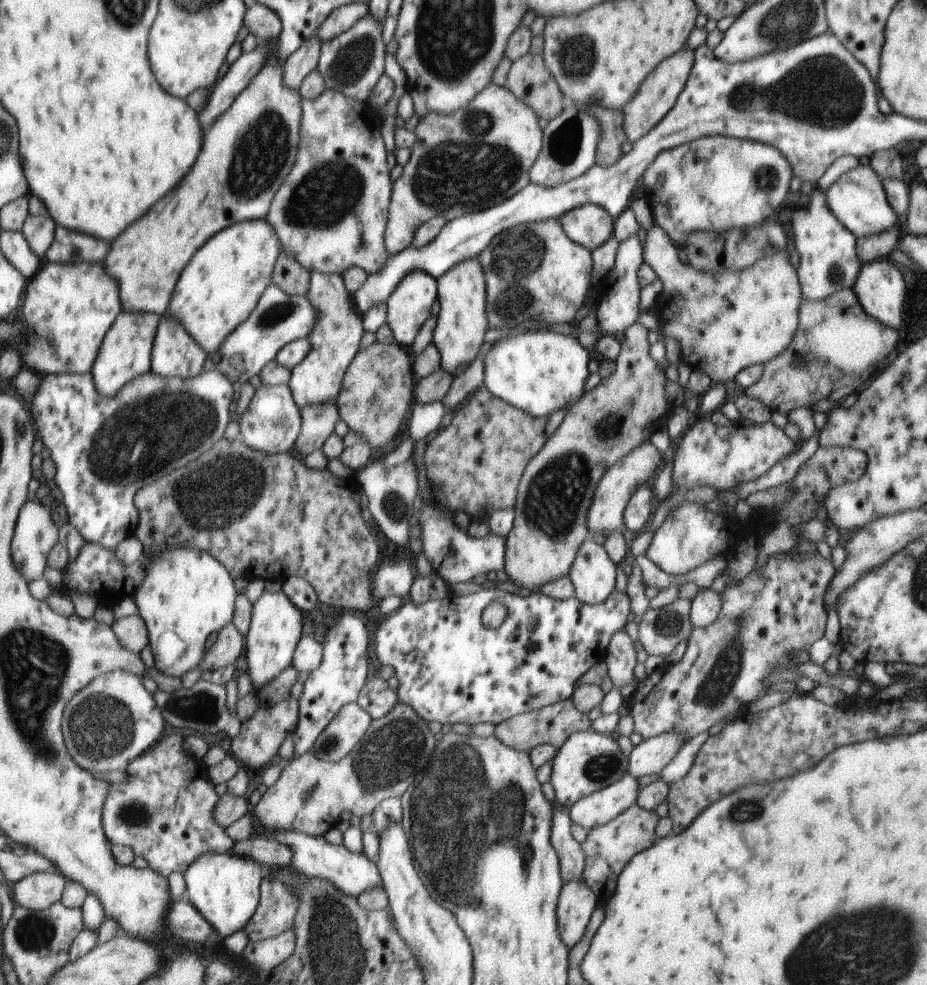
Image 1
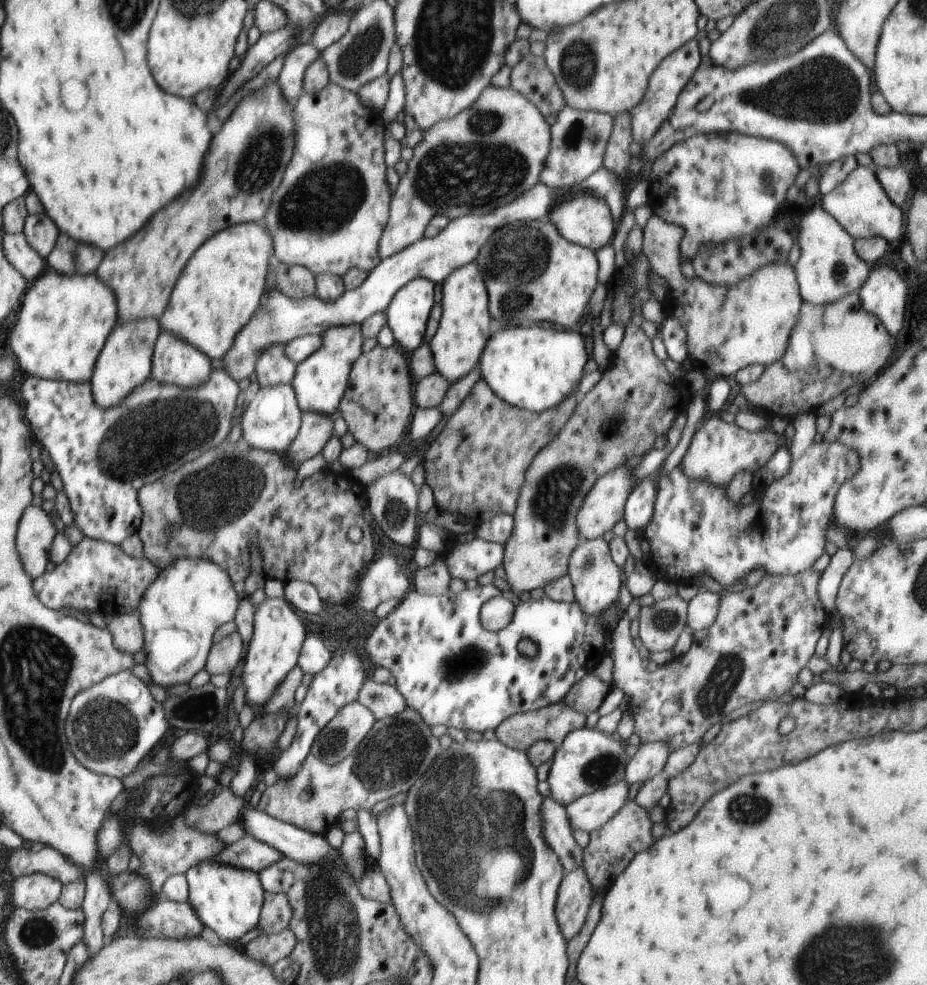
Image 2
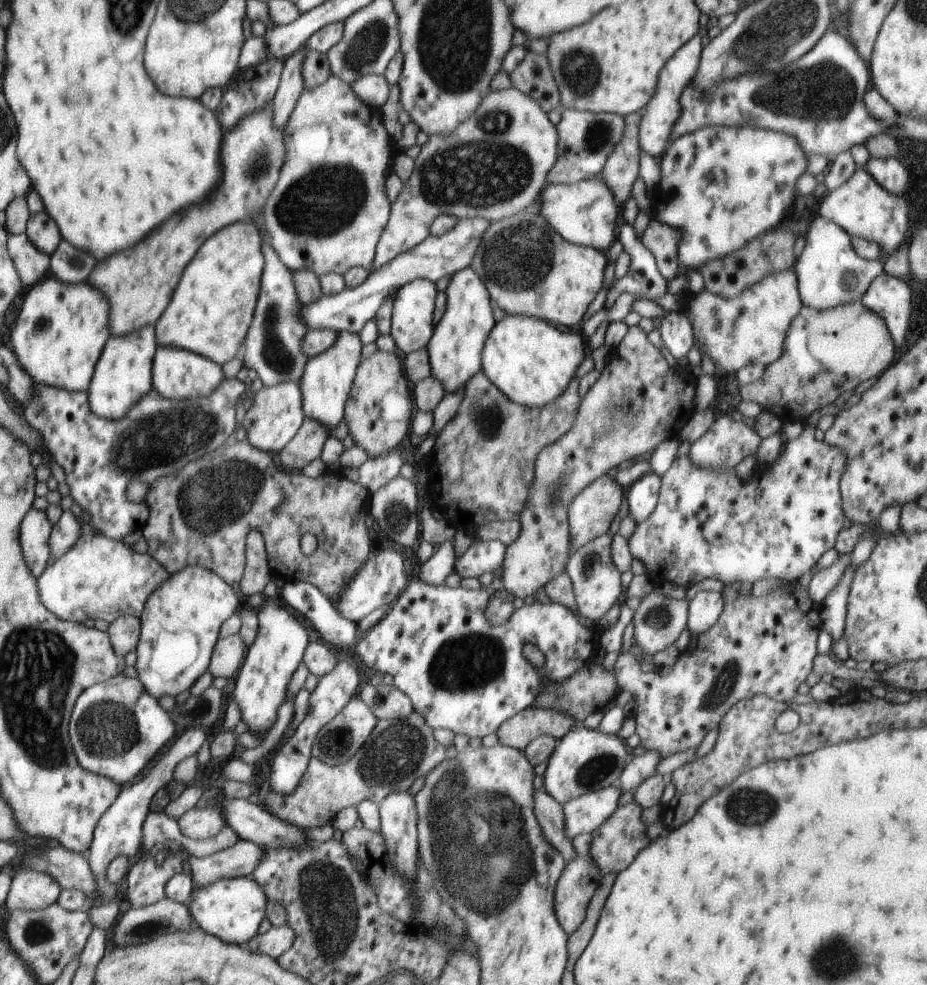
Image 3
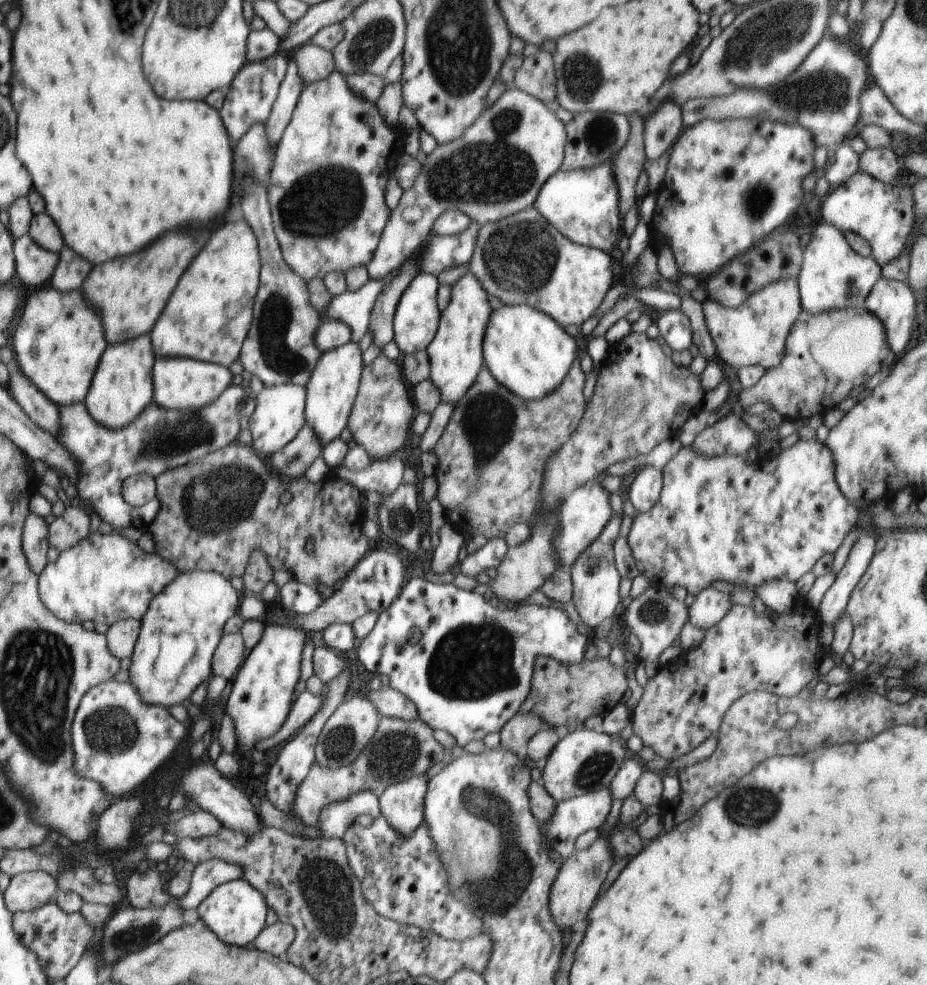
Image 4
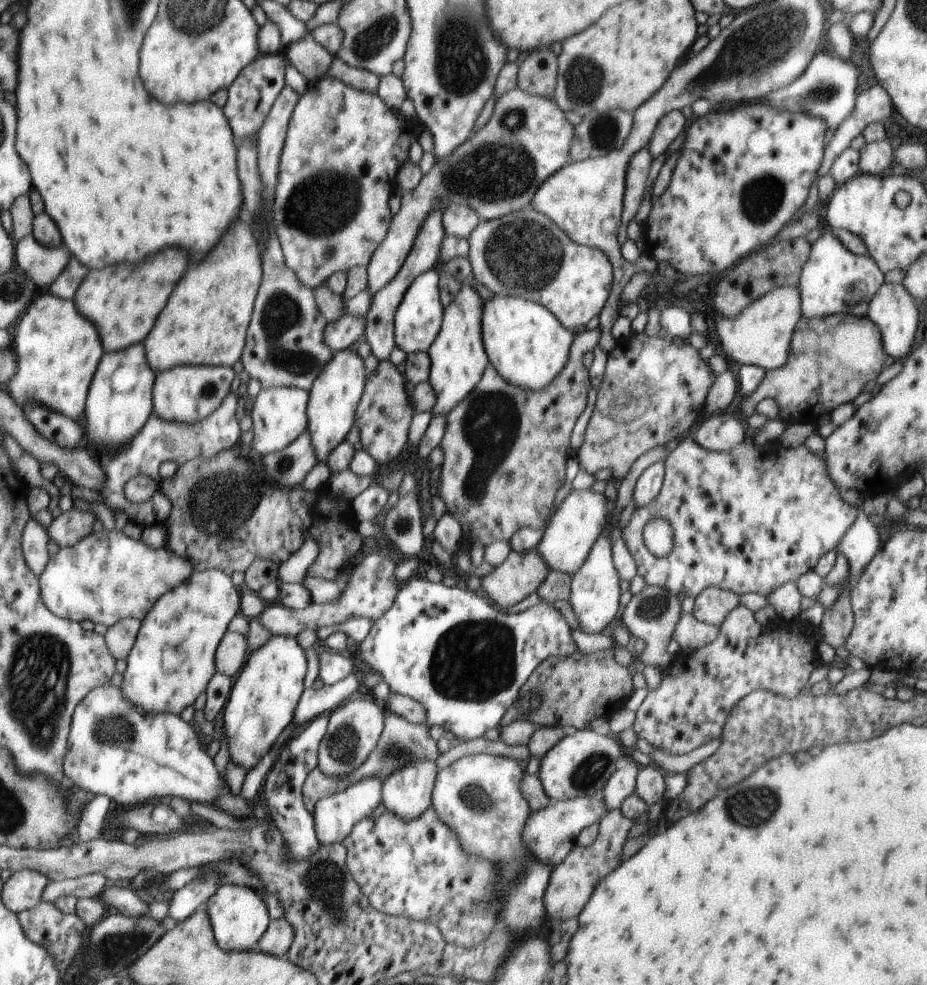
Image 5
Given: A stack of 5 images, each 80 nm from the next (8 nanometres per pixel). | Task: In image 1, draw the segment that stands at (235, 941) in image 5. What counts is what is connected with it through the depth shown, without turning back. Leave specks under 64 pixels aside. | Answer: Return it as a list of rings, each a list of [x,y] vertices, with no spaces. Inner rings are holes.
[[[234,853],[200,855],[183,872],[190,904],[214,927],[220,938],[243,930],[259,903],[259,886],[264,877],[261,866],[252,857]]]

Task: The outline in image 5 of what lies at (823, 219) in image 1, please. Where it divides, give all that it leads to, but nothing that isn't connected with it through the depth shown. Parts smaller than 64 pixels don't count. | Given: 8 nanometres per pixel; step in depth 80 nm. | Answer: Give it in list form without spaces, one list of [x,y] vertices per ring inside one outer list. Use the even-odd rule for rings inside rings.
[[[828,230],[811,244],[811,251],[799,276],[801,311],[808,318],[825,317],[834,313],[850,313],[864,317],[873,294],[885,282],[885,274],[874,259],[850,252],[844,243]]]

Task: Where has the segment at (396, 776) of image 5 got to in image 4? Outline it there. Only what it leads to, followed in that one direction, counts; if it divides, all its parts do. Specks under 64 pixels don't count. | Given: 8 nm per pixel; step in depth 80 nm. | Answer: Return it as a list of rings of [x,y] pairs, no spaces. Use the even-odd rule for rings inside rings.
[[[424,774],[390,785],[379,796],[381,815],[402,837],[409,837],[424,821],[428,782]]]

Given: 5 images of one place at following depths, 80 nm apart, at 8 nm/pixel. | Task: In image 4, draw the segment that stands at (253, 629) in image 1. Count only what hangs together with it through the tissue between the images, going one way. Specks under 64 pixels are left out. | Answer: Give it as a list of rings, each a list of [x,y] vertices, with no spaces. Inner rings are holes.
[[[266,623],[260,642],[247,656],[230,683],[227,691],[226,714],[236,723],[235,734],[240,751],[253,752],[253,746],[280,730],[290,712],[294,688],[299,682],[302,650],[306,632],[286,623]]]

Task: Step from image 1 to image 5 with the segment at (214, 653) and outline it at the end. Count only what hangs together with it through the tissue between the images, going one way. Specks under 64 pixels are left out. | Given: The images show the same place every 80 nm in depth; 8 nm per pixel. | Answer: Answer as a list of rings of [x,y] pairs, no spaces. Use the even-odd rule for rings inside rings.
[[[227,630],[215,652],[215,667],[218,673],[234,678],[244,666],[250,652],[244,635]]]

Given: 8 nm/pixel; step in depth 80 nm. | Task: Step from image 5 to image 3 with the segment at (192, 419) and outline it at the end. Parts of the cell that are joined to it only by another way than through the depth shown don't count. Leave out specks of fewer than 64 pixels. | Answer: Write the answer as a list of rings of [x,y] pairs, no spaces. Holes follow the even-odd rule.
[[[160,344],[157,345],[153,358],[151,375],[153,389],[159,392],[159,395],[182,399],[184,402],[198,397],[207,397],[225,377],[222,366],[217,362],[189,350]]]

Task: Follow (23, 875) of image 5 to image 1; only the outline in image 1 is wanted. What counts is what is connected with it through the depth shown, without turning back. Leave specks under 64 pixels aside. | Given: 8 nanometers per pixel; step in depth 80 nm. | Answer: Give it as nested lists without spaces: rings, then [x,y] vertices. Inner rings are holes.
[[[40,871],[25,876],[14,886],[14,900],[27,909],[44,910],[61,900],[66,886],[64,874],[58,871]]]

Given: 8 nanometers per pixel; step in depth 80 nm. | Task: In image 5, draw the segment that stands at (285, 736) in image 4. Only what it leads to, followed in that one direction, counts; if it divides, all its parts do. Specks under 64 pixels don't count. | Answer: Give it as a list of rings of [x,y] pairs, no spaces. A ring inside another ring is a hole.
[[[353,674],[333,685],[324,685],[320,690],[312,687],[303,690],[298,704],[295,706],[293,722],[300,729],[313,718],[330,714],[348,698],[364,693],[363,686]]]

